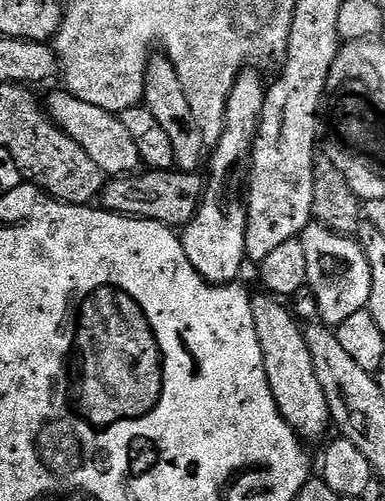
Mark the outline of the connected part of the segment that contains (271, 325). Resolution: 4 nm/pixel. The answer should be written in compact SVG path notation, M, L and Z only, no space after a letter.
M272 295L260 296L253 297L255 335L259 335L259 347L263 347L263 363L271 395L283 419L297 432L302 442L317 441L331 429L331 418L327 395L323 395L323 387L319 387L319 379L315 379L315 363L311 363L311 351L307 351L302 326L284 300Z

